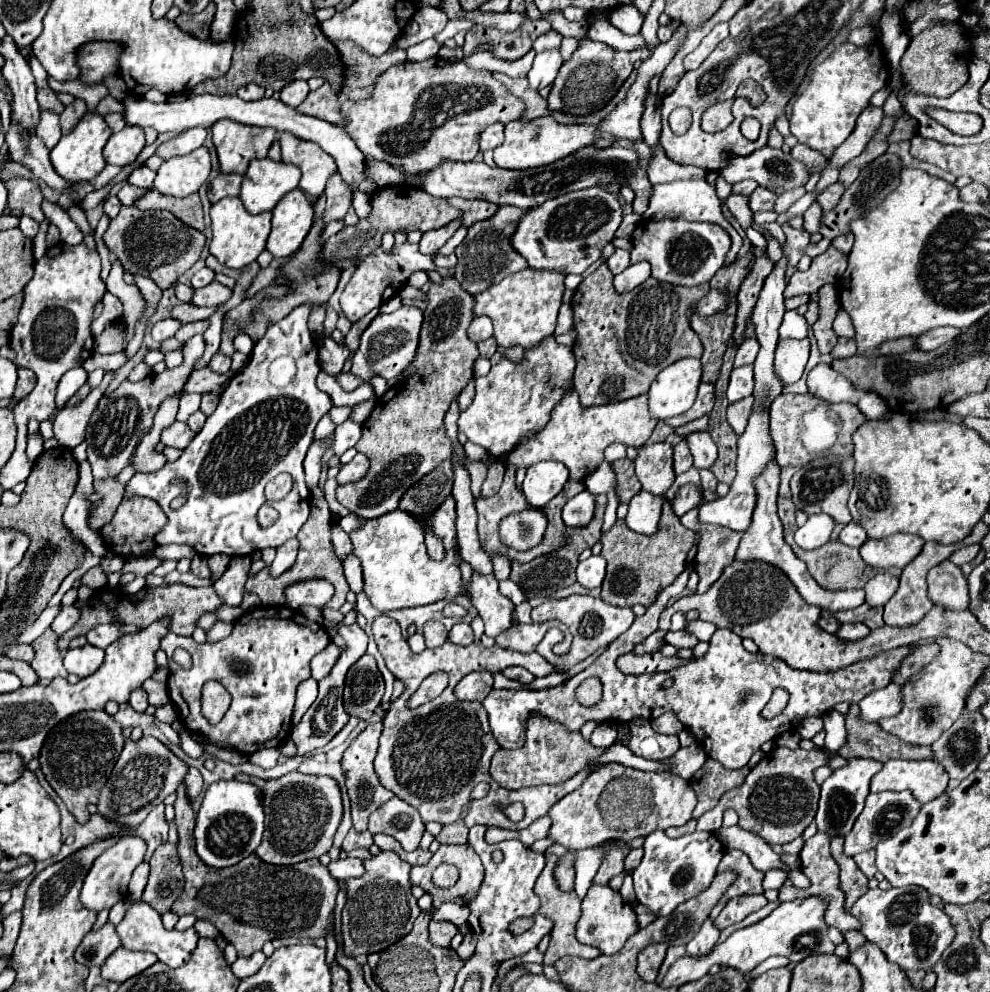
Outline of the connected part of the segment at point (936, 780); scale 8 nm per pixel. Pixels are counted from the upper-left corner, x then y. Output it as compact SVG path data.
M891 759L871 781L871 793L877 791L911 791L923 805L943 795L949 775L937 761Z

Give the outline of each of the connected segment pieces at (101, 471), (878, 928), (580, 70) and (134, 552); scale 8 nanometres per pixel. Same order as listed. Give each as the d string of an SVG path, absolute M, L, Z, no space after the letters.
M197 335L185 343L185 349L182 350L185 361L177 369L165 369L163 373L156 375L151 373L149 377L145 377L143 381L137 381L137 383L123 381L113 393L103 397L103 405L99 405L95 409L95 413L91 417L91 425L89 425L89 437L85 439L89 443L87 455L89 455L89 463L91 463L95 479L117 477L121 473L121 469L131 463L131 459L135 455L131 451L131 431L137 435L139 441L143 439L145 433L149 433L159 405L169 395L181 393L185 381L189 379L189 375L193 371L193 363L201 357L203 349L205 349L205 341L201 335Z
M915 885L889 889L889 891L869 889L863 897L857 899L857 903L851 909L851 915L861 921L861 933L867 937L867 941L875 943L885 953L885 957L891 963L897 963L901 969L925 969L925 971L929 971L929 967L933 967L937 963L941 953L953 941L953 925L951 925L949 917L941 909L929 905L929 893L925 893L925 889L915 887Z
M591 39L581 41L575 53L563 63L563 67L559 69L551 85L551 93L547 97L549 111L563 111L563 113L583 117L603 109L603 105L607 105L615 97L619 87L631 75L635 61L645 57L649 57L649 49L623 53L623 51L613 51L609 45L599 41L591 41Z
M131 497L129 501L121 501L113 521L107 525L109 537L103 537L107 547L119 555L121 559L131 559L131 557L141 557L143 553L151 551L153 545L153 533L165 525L165 513L161 513L161 507L155 501L149 501L145 497Z

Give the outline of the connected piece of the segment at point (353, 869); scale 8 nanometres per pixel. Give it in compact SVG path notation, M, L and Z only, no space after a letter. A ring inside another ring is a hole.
M345 857L345 859L337 859L329 863L329 871L331 875L341 881L345 877L361 877L363 873L363 865L361 859L353 859L353 857Z

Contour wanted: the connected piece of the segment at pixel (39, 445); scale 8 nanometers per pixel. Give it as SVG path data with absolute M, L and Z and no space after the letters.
M41 431L29 435L29 443L27 443L27 455L31 461L35 461L35 457L43 451L43 437L41 437Z

